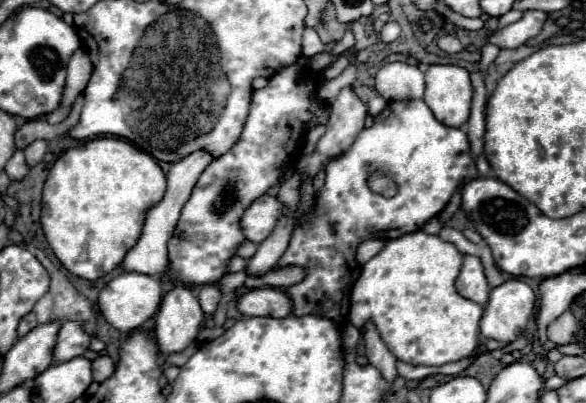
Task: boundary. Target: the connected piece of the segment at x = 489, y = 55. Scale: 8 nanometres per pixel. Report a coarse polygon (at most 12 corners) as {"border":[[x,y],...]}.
{"border":[[483,45],[481,75],[487,75],[487,67],[497,57],[499,49],[495,45]]}

